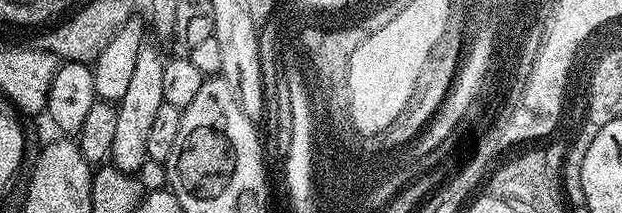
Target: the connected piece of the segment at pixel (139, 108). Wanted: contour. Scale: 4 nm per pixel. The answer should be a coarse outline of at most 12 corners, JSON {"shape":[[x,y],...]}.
{"shape":[[139,49],[117,100],[111,163],[140,172],[147,137],[165,103],[166,60]]}

